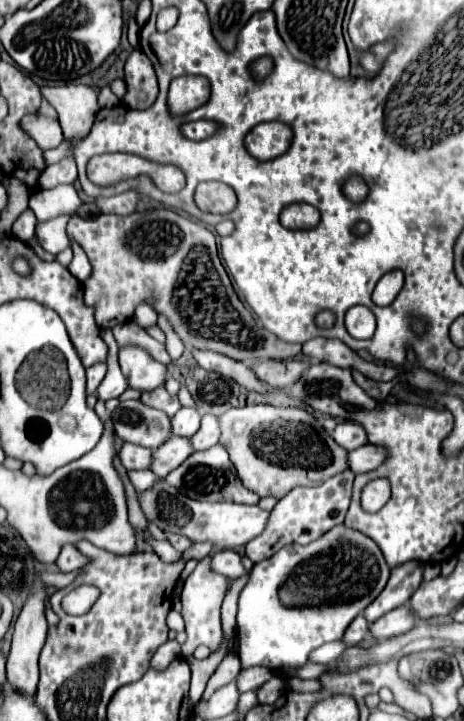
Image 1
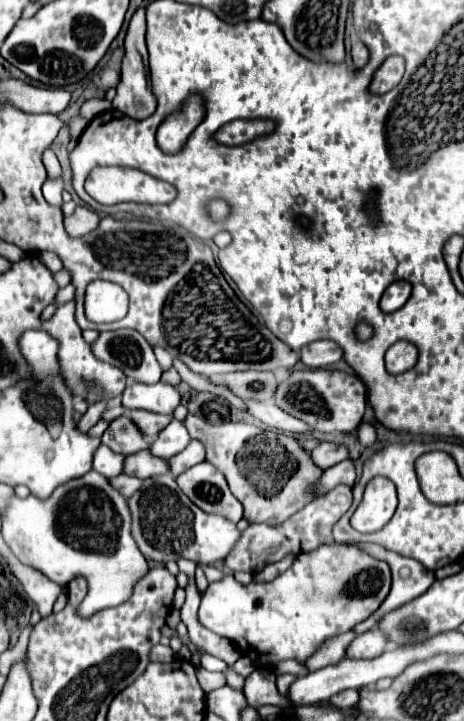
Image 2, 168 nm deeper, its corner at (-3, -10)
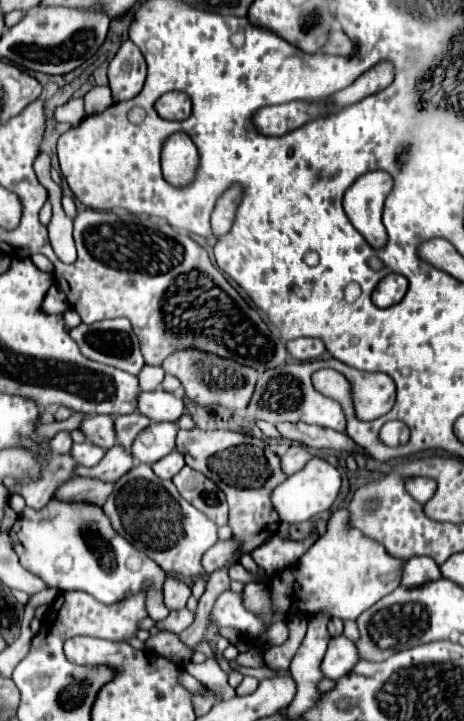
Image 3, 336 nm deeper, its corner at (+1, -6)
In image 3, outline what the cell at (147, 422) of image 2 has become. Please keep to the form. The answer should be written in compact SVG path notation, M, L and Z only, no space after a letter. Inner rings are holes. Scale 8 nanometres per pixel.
M134 412L126 416L116 416L114 418L114 432L118 438L118 444L124 446L124 450L130 450L134 438L150 424L150 418Z

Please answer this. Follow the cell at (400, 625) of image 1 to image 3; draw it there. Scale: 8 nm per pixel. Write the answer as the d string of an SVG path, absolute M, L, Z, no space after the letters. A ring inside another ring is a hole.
M338 636L328 642L328 652L320 668L322 668L324 678L336 682L338 678L346 676L356 662L358 662L358 652L356 652L354 642L348 640L346 636Z

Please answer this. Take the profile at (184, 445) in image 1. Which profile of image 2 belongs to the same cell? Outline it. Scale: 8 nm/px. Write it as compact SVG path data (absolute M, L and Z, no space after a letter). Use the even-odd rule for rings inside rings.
M142 450L142 454L126 456L126 474L136 478L152 478L160 474L168 474L170 464L166 458L158 458L148 450Z

